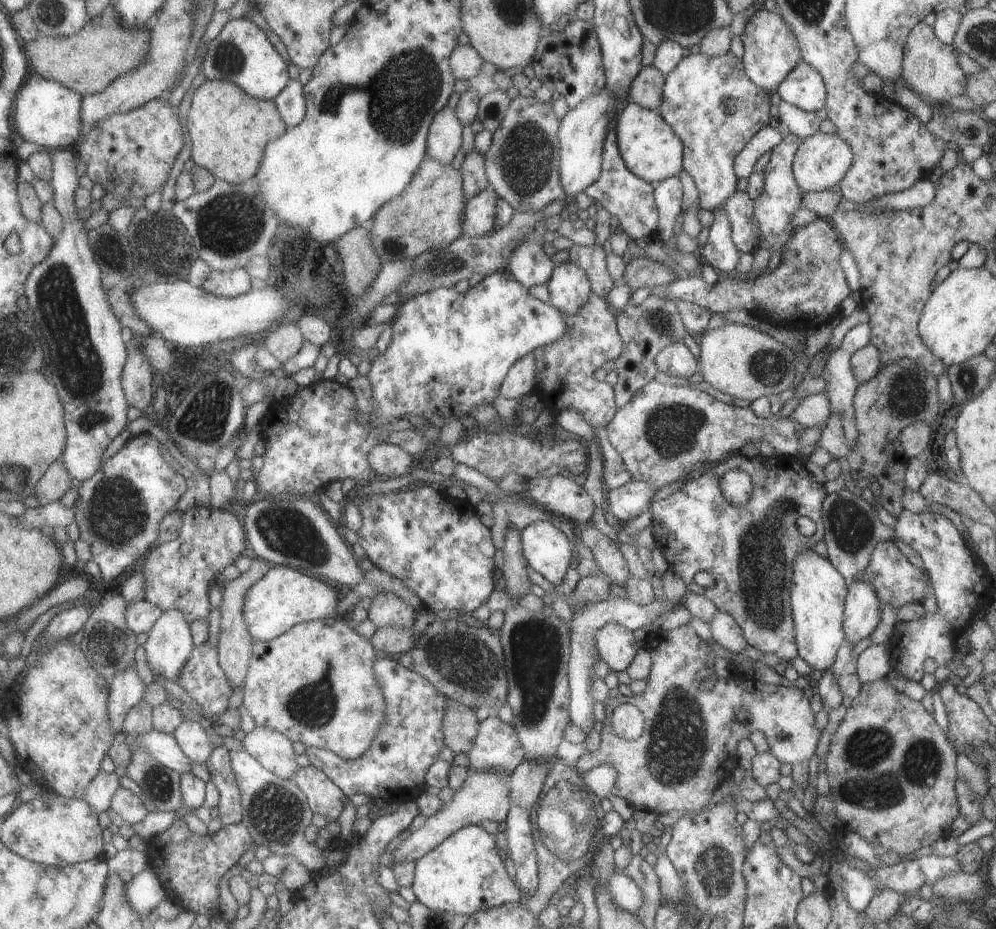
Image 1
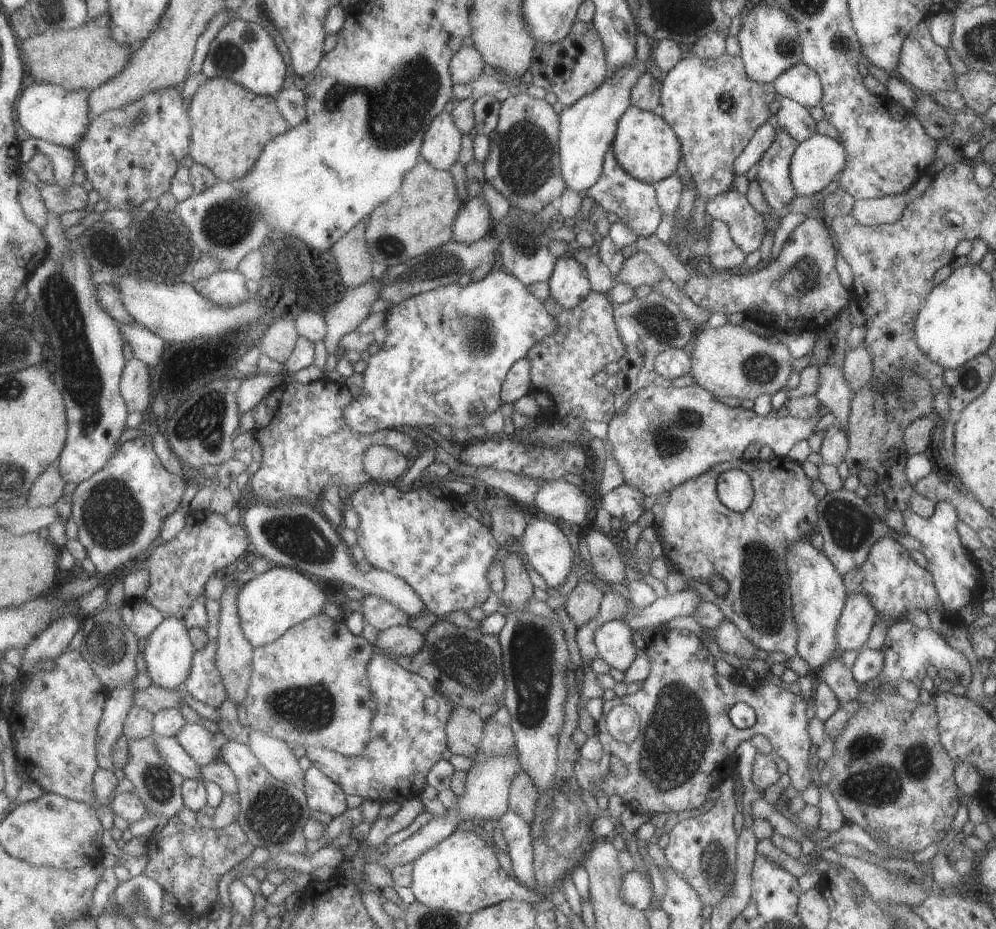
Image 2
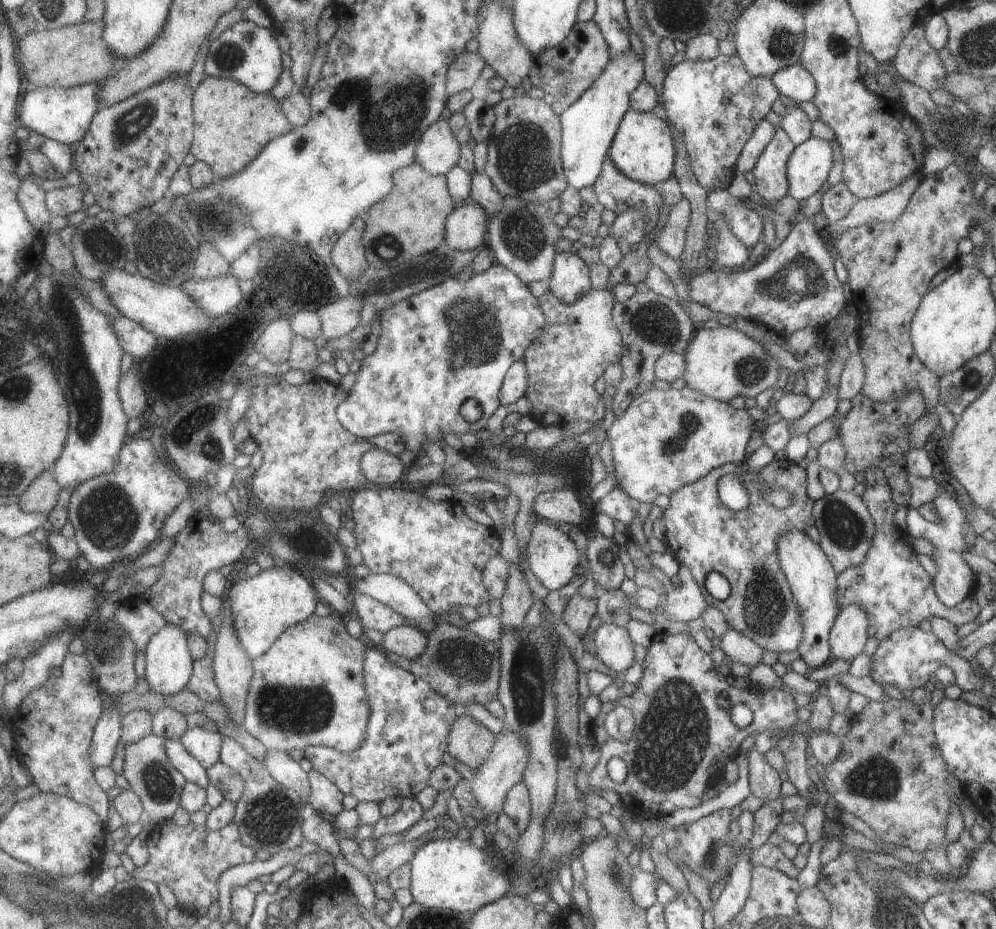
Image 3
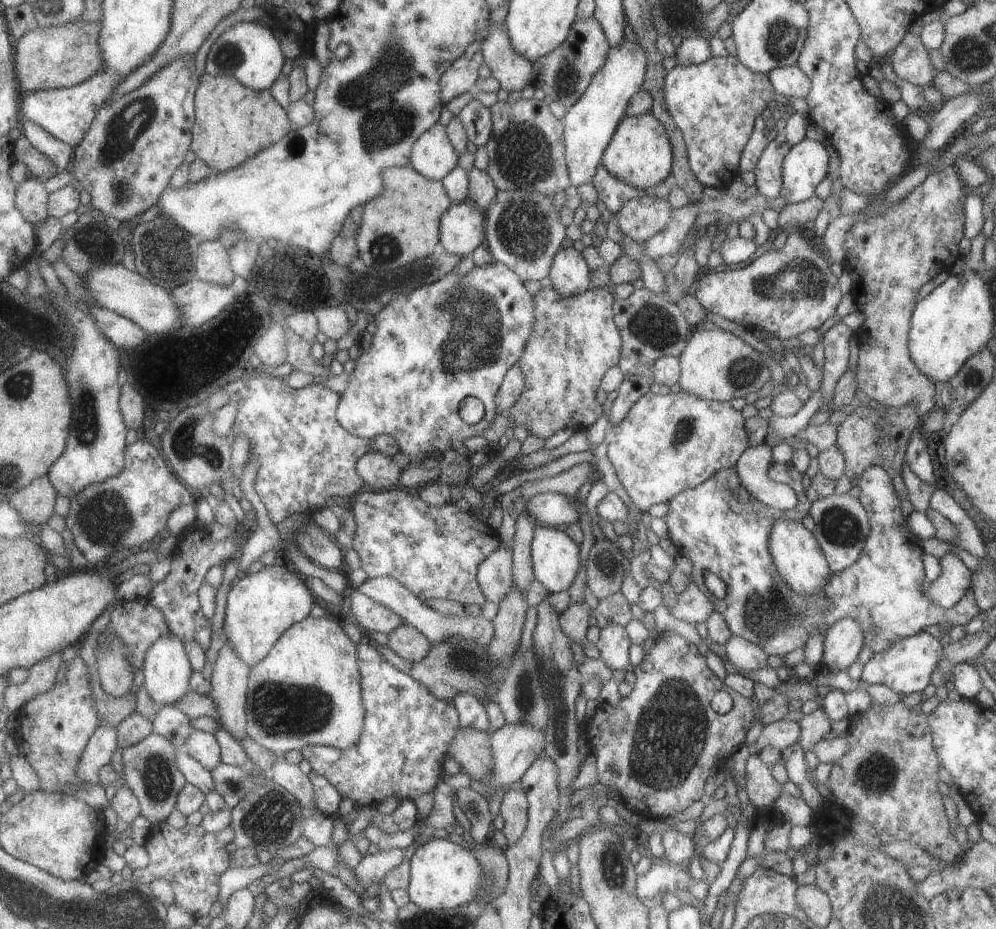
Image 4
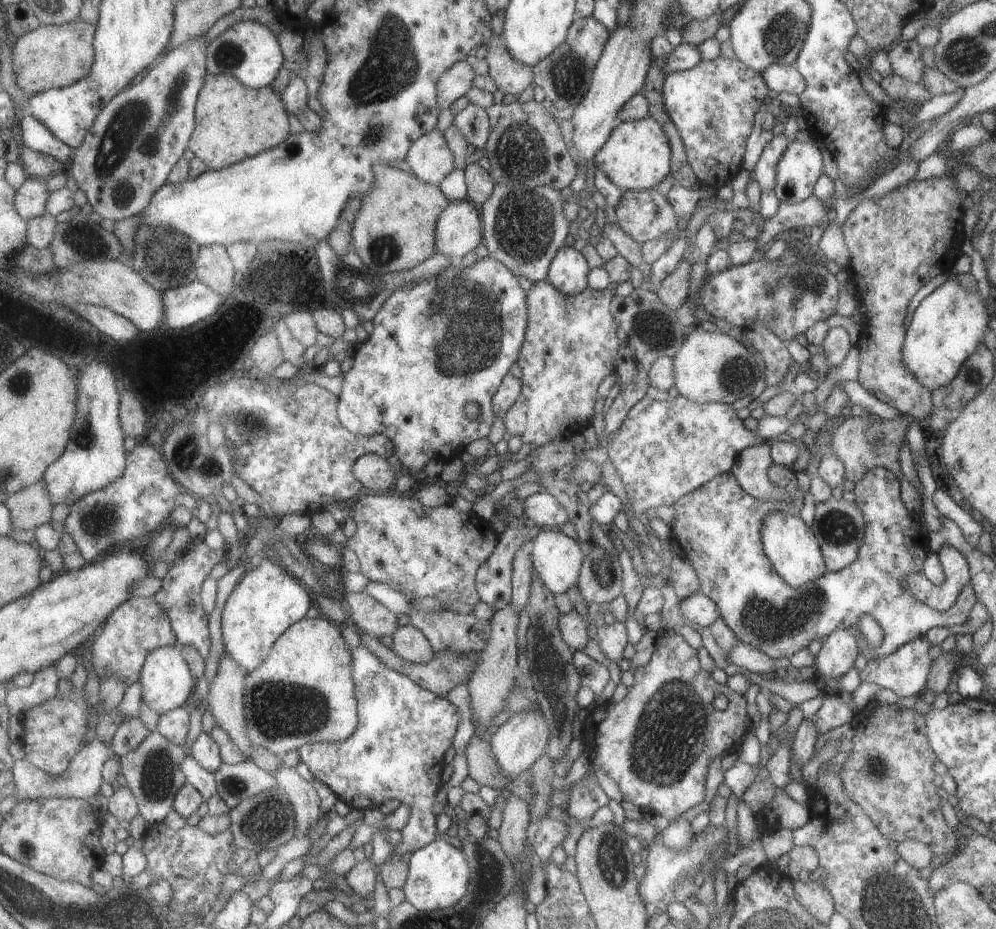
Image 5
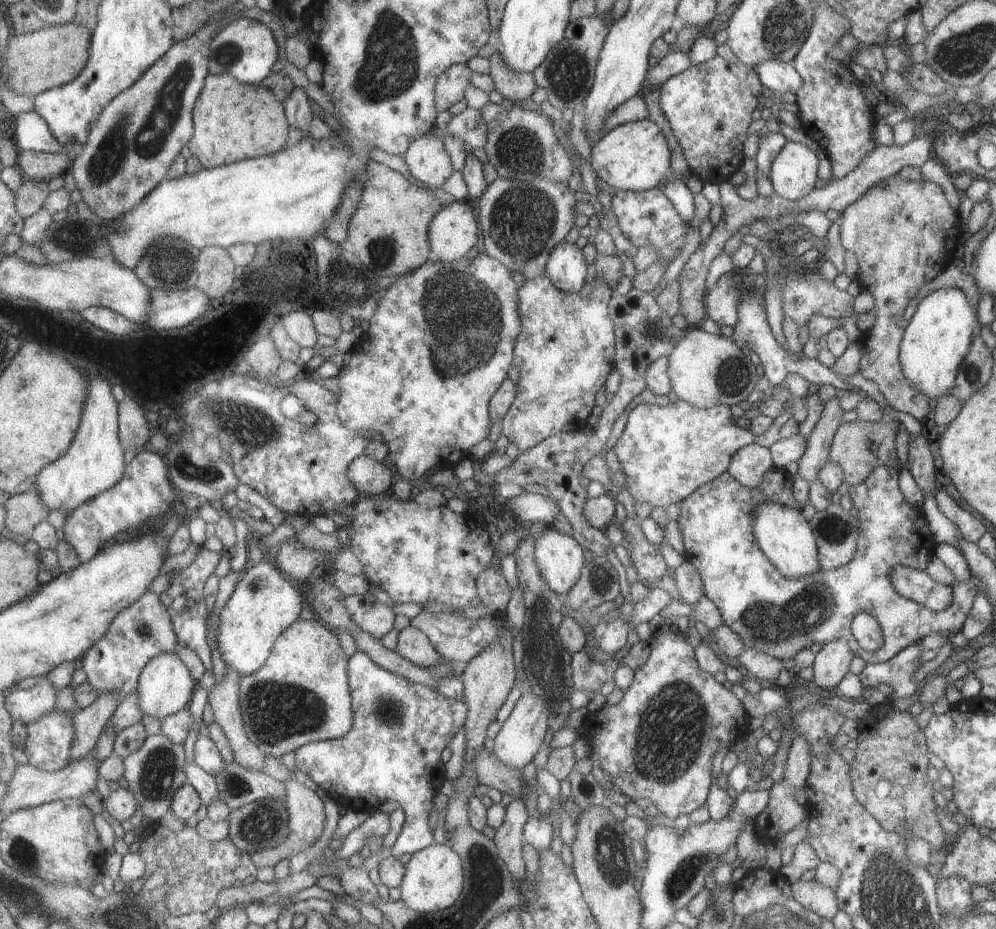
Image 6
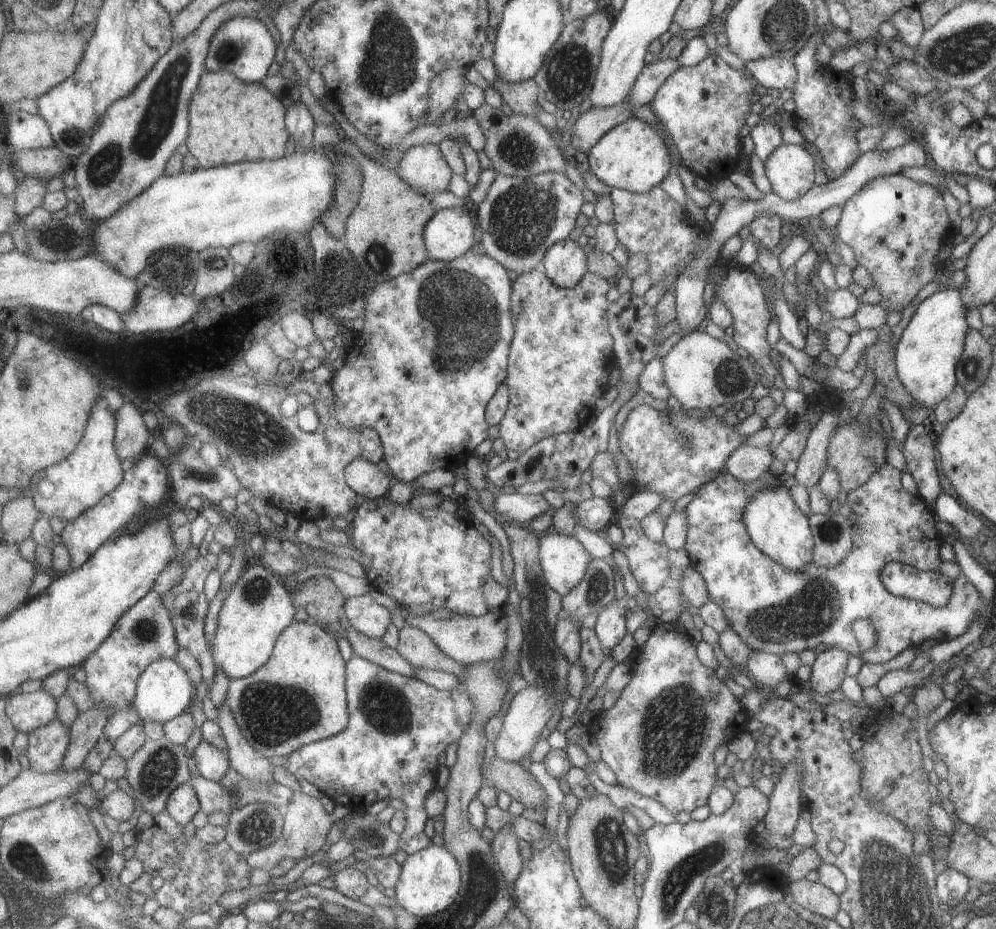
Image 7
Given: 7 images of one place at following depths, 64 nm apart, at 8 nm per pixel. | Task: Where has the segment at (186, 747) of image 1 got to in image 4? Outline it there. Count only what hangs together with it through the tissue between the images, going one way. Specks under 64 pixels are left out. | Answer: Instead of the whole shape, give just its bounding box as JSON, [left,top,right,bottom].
[185,730,223,772]

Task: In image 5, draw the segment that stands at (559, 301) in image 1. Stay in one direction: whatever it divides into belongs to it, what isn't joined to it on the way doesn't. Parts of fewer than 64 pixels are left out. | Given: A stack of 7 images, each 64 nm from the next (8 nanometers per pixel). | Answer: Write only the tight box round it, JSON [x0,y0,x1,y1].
[548,246,588,296]

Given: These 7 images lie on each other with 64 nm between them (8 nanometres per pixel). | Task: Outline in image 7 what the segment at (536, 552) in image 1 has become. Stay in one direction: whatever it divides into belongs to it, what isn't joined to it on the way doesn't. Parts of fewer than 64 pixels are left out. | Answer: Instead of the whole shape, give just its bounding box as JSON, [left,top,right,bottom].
[540,533,589,598]

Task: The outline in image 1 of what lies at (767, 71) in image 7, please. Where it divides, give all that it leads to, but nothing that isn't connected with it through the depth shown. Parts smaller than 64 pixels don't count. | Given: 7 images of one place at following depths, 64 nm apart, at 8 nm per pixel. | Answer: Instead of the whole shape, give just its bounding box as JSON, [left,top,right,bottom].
[775,62,826,113]

